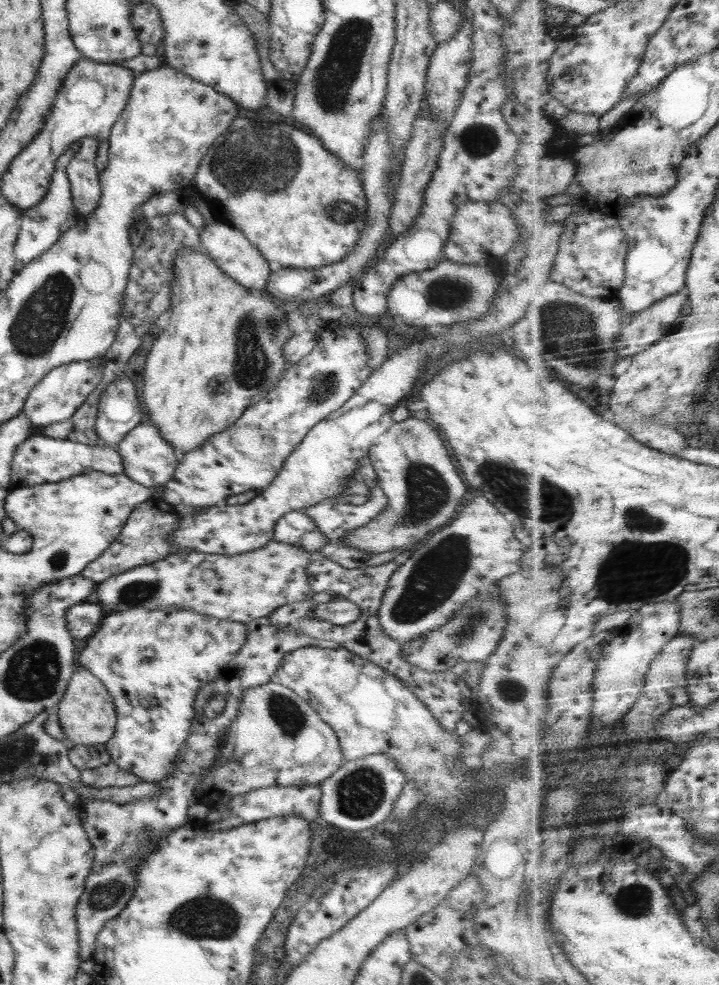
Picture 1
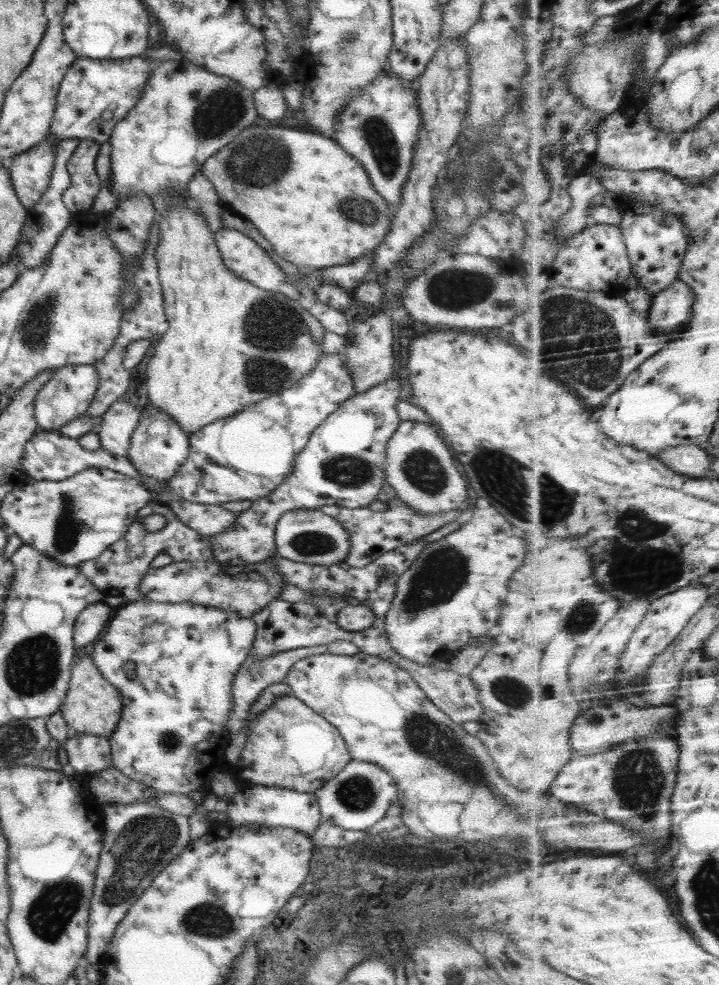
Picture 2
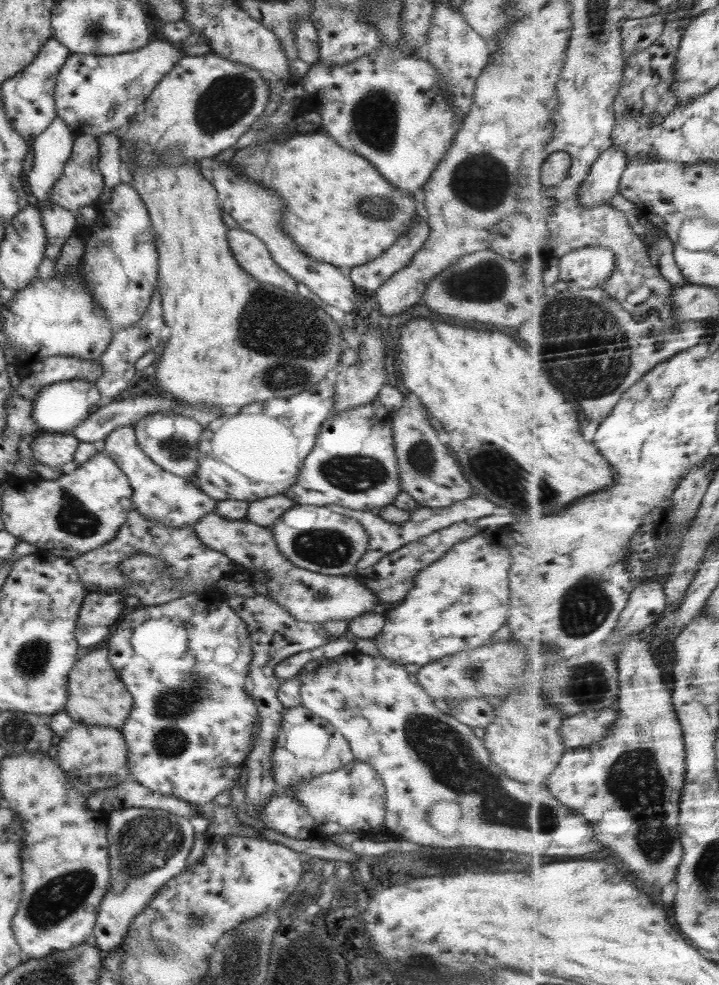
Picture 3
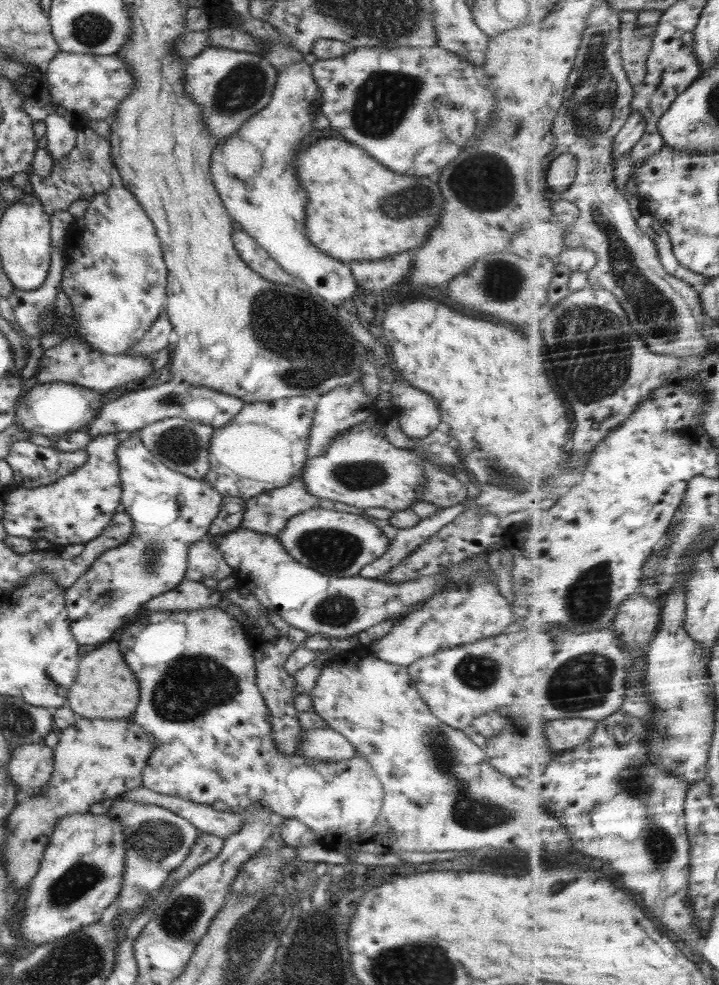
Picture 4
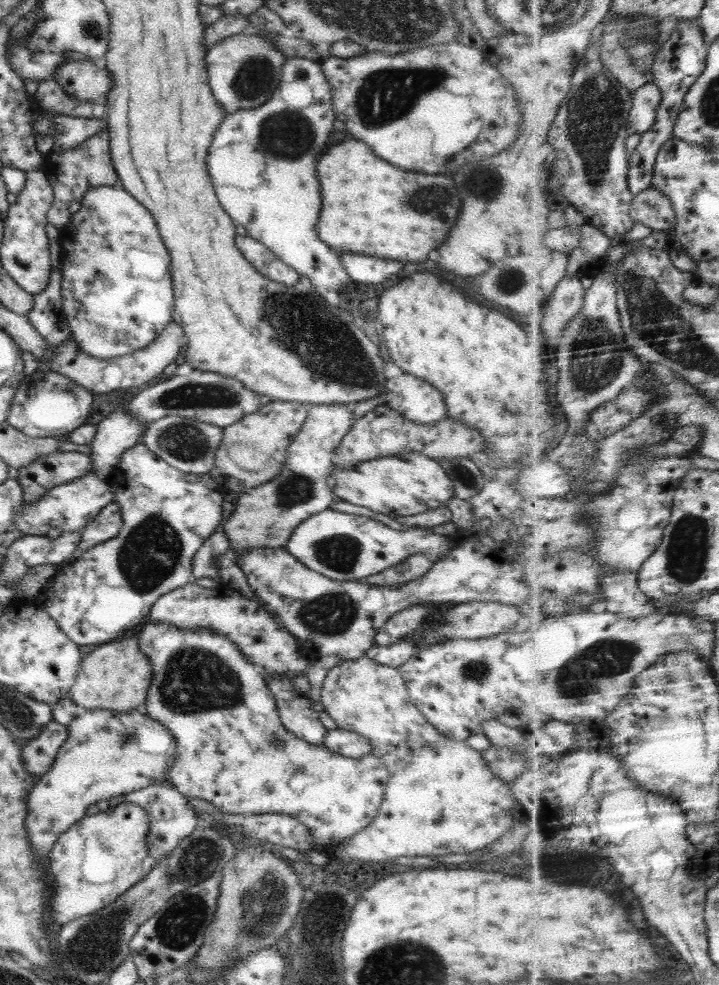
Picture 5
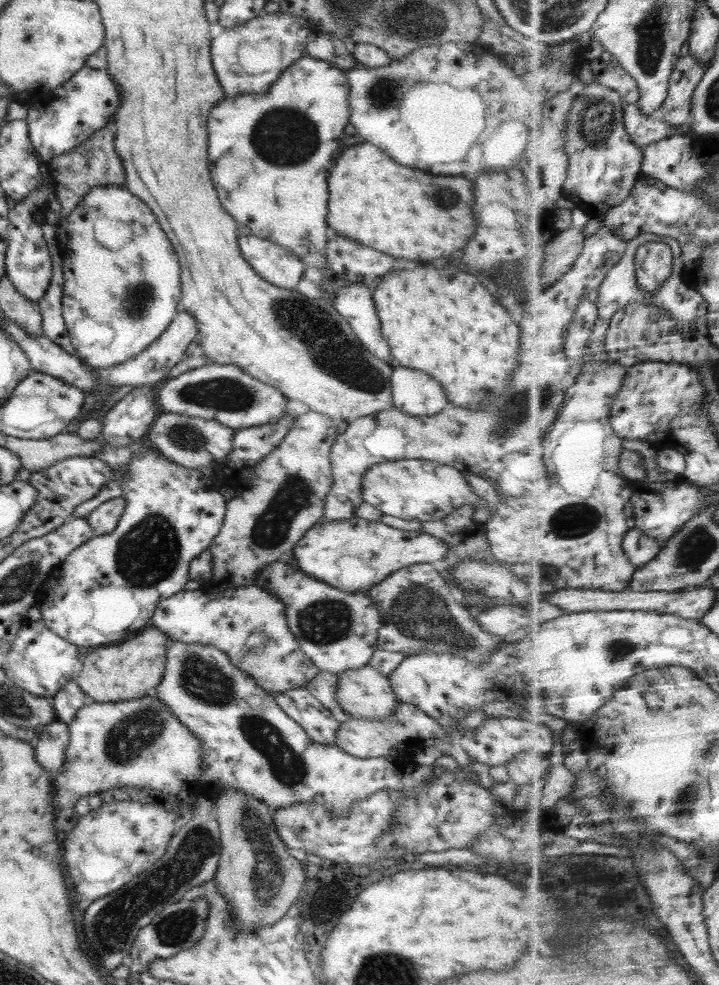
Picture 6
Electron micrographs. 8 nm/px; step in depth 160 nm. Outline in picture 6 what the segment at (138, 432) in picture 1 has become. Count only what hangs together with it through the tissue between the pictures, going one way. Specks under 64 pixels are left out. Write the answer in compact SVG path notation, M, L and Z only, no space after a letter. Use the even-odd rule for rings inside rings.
M160 412L152 428L147 432L148 440L155 446L154 450L187 469L200 468L200 466L212 469L212 464L214 466L222 464L232 450L234 433L233 428L228 428L215 420L176 412Z

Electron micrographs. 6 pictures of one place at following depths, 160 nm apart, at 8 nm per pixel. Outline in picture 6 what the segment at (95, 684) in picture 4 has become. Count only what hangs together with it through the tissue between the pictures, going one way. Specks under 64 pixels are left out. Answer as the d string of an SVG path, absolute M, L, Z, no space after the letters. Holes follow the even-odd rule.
M150 627L131 640L110 644L102 648L88 650L90 654L82 654L83 668L76 683L82 692L92 697L93 701L115 703L120 700L134 700L153 691L162 683L165 671L167 633L156 627Z

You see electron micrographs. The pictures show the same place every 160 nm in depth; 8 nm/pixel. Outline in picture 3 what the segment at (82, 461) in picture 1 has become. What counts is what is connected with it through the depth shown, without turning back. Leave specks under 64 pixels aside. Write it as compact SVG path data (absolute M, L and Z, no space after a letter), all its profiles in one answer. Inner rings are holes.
M38 430L31 443L32 456L42 464L62 468L65 472L73 463L80 441L71 432L44 433Z

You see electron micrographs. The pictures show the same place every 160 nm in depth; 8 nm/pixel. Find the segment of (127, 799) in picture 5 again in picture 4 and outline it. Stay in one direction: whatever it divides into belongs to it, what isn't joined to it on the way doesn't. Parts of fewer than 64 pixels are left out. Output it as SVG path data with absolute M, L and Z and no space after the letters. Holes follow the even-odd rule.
M116 799L107 814L120 822L125 834L125 868L122 888L119 892L117 914L131 918L151 894L156 893L165 880L186 860L191 846L196 842L198 829L188 820L167 808L144 804L135 800Z

